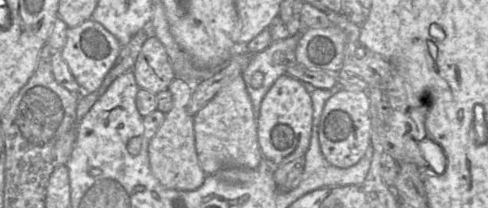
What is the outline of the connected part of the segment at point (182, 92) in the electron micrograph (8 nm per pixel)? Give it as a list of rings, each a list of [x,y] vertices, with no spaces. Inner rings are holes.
[[[174,79],[168,91],[172,94],[172,109],[153,138],[149,140],[148,155],[152,174],[169,189],[191,191],[201,187],[206,173],[200,166],[194,132],[194,116],[188,112],[193,87],[181,79]]]

